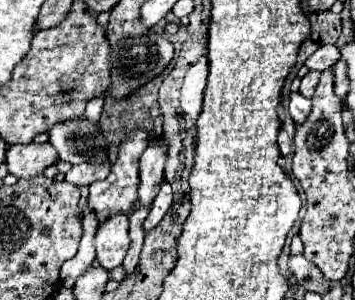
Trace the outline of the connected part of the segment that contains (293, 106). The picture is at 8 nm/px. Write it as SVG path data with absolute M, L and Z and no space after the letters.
M298 92L290 94L290 116L294 118L296 124L302 124L308 118L310 110L312 110L312 102L308 98L300 96Z

